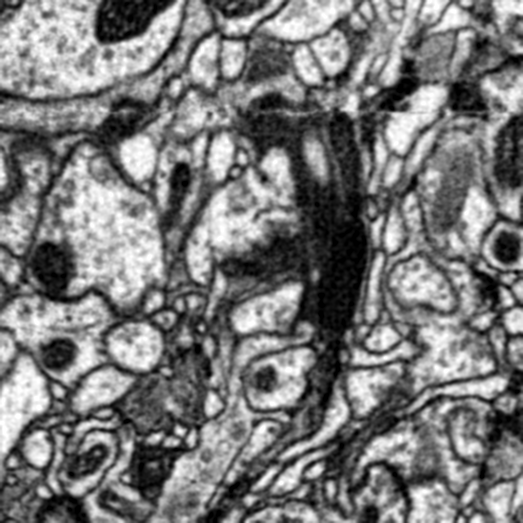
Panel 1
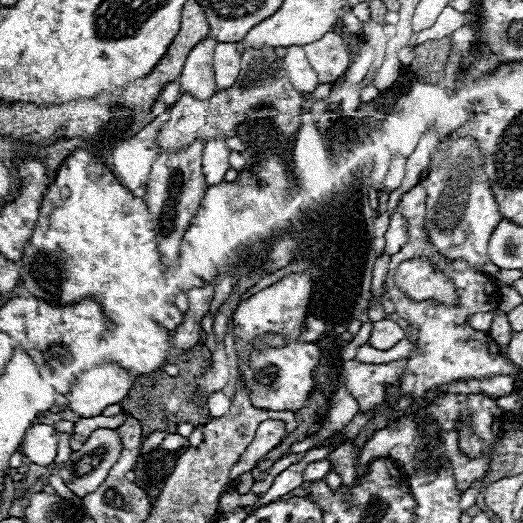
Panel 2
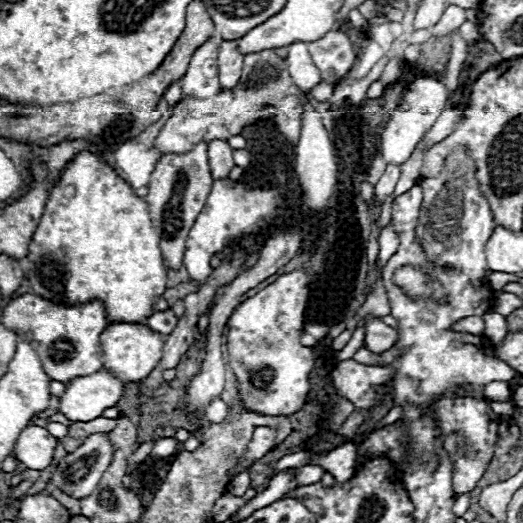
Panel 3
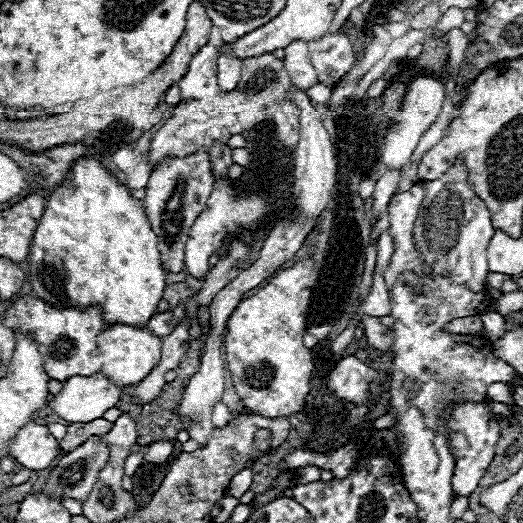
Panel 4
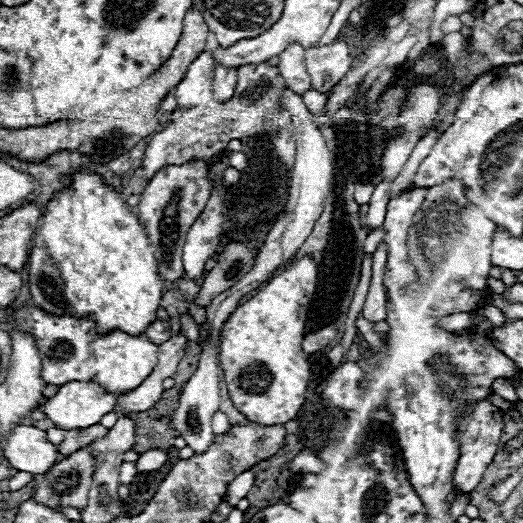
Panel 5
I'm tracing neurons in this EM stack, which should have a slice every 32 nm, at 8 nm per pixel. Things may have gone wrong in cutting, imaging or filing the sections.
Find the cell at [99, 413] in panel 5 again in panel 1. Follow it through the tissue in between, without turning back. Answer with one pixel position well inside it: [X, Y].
[100, 389]

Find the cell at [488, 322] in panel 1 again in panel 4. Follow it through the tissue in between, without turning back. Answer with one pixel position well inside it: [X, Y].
[473, 325]

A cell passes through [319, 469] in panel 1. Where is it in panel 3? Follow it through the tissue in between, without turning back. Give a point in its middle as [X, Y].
[309, 475]

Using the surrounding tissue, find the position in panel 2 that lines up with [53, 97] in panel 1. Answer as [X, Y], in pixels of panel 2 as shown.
[48, 100]

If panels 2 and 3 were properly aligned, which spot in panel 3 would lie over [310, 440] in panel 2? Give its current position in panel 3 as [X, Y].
[305, 443]

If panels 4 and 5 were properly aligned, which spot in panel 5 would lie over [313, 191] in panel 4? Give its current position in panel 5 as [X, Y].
[310, 196]

